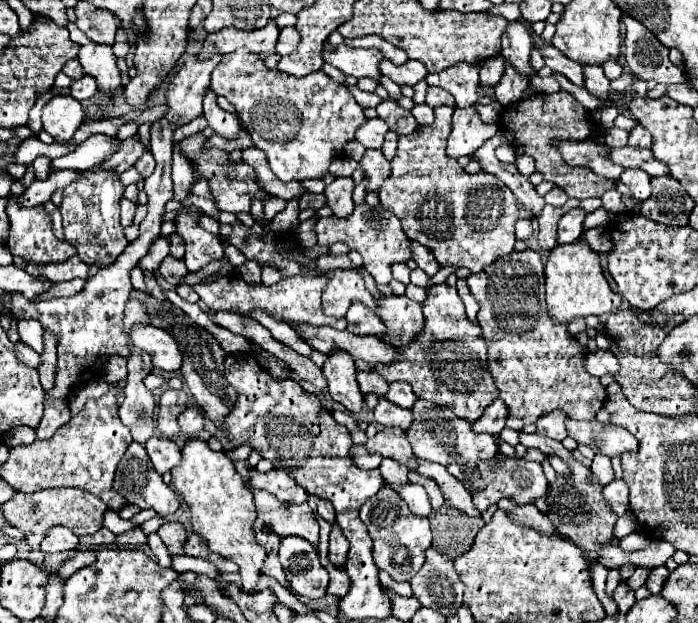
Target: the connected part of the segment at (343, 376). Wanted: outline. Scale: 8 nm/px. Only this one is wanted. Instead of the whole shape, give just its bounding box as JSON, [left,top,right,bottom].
[322,354,364,414]

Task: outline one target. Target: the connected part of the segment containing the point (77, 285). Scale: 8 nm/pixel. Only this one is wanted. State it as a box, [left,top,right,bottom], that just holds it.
[44,278,86,298]

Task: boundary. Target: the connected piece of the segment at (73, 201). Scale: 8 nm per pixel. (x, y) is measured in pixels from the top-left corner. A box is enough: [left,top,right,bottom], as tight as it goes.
[60,166,128,266]

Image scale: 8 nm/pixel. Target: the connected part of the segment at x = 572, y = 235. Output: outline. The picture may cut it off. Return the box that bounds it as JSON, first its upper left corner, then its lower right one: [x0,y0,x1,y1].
[558,208,586,244]

